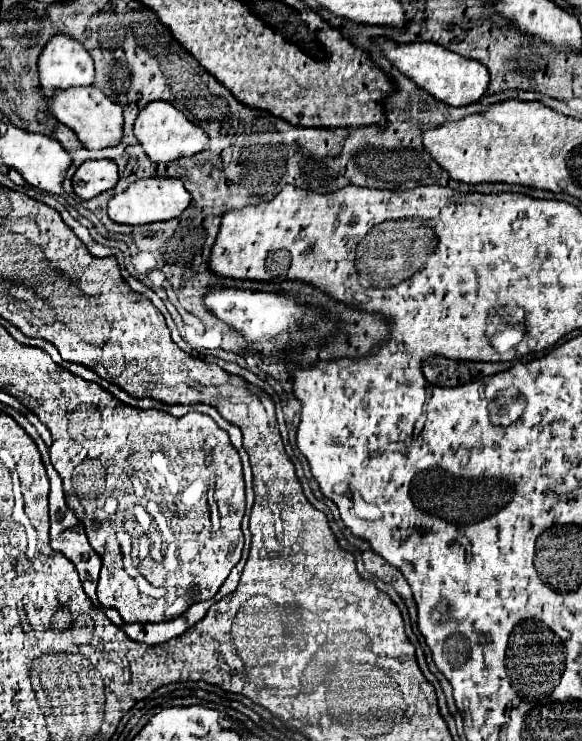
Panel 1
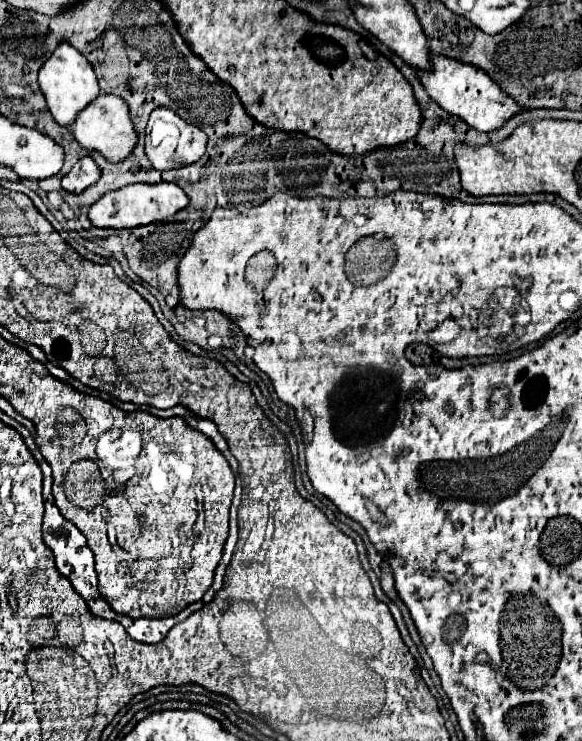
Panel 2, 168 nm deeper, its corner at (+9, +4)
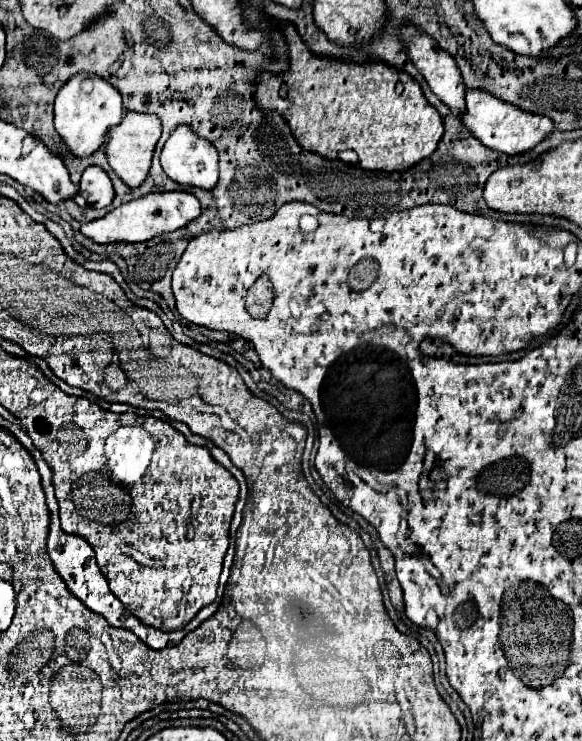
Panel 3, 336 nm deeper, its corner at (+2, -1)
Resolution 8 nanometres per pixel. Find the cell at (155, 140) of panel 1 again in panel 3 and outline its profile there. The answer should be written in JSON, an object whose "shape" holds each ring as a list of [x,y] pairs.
{"shape":[[[186,124],[176,126],[176,130],[166,140],[162,154],[160,154],[160,164],[162,164],[164,172],[174,182],[180,182],[180,184],[210,190],[218,182],[218,152],[216,152],[216,148],[208,140],[204,140],[196,132],[192,132],[192,128]]]}

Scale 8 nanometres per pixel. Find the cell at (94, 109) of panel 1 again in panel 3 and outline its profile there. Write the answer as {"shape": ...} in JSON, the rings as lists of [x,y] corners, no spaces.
{"shape":[[[124,110],[122,122],[108,130],[106,142],[102,144],[102,150],[106,152],[110,168],[128,186],[136,188],[144,182],[144,176],[148,176],[148,168],[150,168],[150,162],[152,162],[152,152],[154,152],[154,146],[160,138],[160,132],[162,132],[162,128],[160,128],[160,120],[156,120],[156,116],[138,114],[138,112],[132,112],[132,110]]]}

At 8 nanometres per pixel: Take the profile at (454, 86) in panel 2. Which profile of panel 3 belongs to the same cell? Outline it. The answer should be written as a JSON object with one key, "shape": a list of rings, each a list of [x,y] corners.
{"shape":[[[480,88],[466,90],[466,108],[458,114],[458,118],[480,142],[484,142],[484,146],[488,146],[496,152],[504,152],[504,154],[526,152],[526,150],[534,148],[540,140],[544,140],[554,130],[554,124],[546,116],[526,112]]]}

